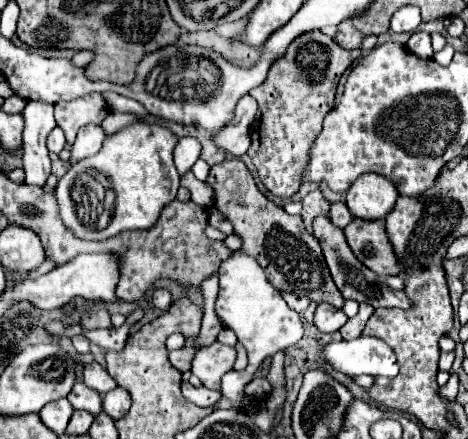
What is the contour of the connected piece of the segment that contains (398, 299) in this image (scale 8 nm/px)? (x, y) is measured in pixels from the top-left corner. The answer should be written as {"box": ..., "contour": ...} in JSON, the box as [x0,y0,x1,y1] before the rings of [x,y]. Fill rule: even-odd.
{"box":[314,214,412,310],"contour":[[[322,214],[322,216],[316,216],[314,218],[314,238],[320,242],[322,246],[322,254],[326,258],[326,264],[328,264],[328,270],[336,282],[336,288],[340,290],[340,294],[344,298],[350,298],[350,300],[356,300],[356,302],[366,302],[374,308],[402,308],[402,310],[410,310],[412,308],[412,300],[406,296],[406,292],[398,292],[398,290],[392,290],[384,276],[378,276],[378,274],[372,274],[364,264],[360,264],[360,260],[352,254],[348,242],[346,242],[346,236],[344,236],[344,230],[334,226],[332,220],[330,220],[330,214]]]}

